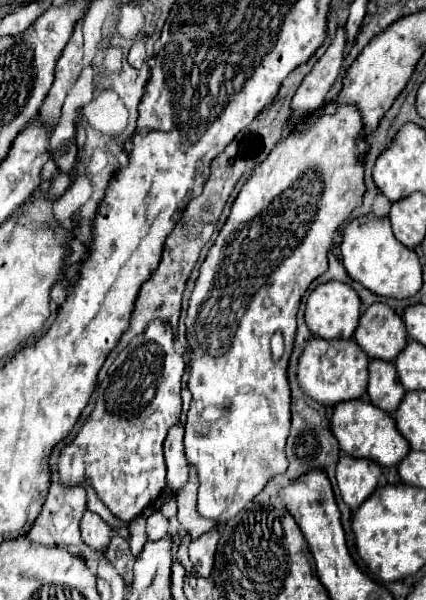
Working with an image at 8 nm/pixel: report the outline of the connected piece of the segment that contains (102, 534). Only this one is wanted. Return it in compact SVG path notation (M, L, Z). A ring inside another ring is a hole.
M87 509L85 515L81 517L81 535L89 547L97 551L105 551L111 539L111 527L97 513Z

